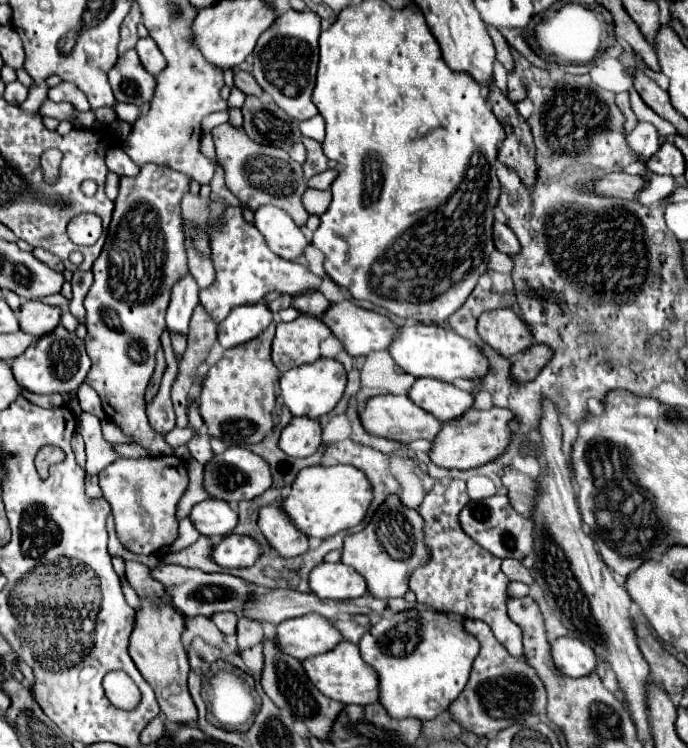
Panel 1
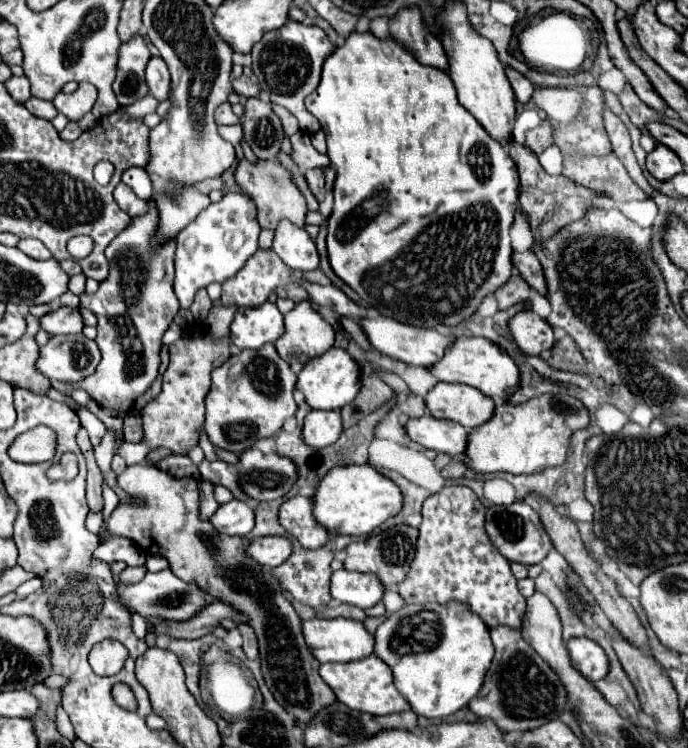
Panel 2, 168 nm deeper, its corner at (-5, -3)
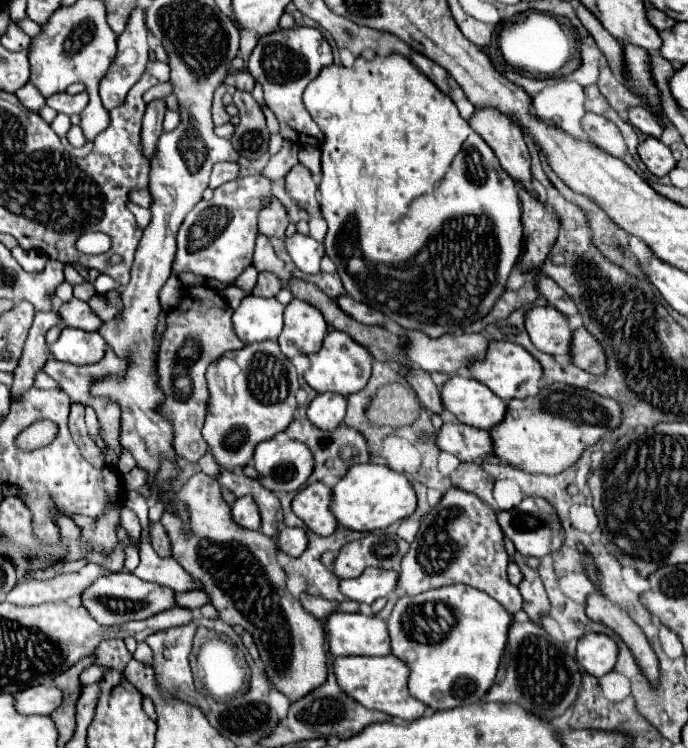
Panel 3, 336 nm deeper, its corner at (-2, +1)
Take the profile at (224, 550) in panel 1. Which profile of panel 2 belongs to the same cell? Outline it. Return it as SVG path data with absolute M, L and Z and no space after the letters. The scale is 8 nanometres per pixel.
M265 536L265 538L251 538L247 548L247 556L253 558L257 564L275 568L283 564L291 554L291 540L281 536Z

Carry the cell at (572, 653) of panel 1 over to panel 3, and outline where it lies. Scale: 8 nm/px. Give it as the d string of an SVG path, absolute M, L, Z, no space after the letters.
M590 632L578 640L578 650L576 650L578 664L586 668L588 674L602 678L606 672L610 672L618 660L618 644L606 636L606 634L596 634Z

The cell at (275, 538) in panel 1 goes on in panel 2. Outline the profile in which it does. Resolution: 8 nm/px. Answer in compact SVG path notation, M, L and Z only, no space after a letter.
M293 496L285 500L279 508L279 524L287 530L287 534L307 550L321 548L327 540L329 534L325 534L325 528L321 528L313 514L311 514L311 498L303 496Z

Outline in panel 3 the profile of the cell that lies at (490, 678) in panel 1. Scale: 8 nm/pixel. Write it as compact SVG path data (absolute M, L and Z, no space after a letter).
M514 622L510 638L498 668L498 676L486 694L488 702L516 702L540 718L554 720L562 716L576 700L582 688L582 668L574 654L534 622Z

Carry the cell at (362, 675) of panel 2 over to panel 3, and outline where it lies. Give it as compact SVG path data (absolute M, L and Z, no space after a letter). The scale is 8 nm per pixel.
M342 656L334 660L334 674L338 678L338 684L342 690L360 702L362 706L370 710L386 712L388 716L396 716L402 720L416 720L426 714L426 704L412 698L408 692L408 676L410 668L396 656L382 656L382 658L370 658L370 656Z

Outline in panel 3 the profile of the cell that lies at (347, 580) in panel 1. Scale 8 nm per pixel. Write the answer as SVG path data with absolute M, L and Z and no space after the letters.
M366 568L358 578L340 580L340 592L356 602L372 604L378 598L386 598L392 590L396 590L398 572L396 570L380 570Z

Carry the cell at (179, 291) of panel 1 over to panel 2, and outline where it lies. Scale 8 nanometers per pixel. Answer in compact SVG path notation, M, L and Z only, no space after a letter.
M225 194L219 202L209 204L201 214L197 214L197 218L193 222L187 224L187 228L181 230L181 234L177 234L177 254L175 254L175 294L177 300L181 304L181 310L187 310L199 288L205 288L211 282L223 282L227 278L231 278L233 274L237 274L237 270L245 264L245 260L259 248L257 246L257 238L259 238L261 226L255 220L255 204L249 196L245 194Z

